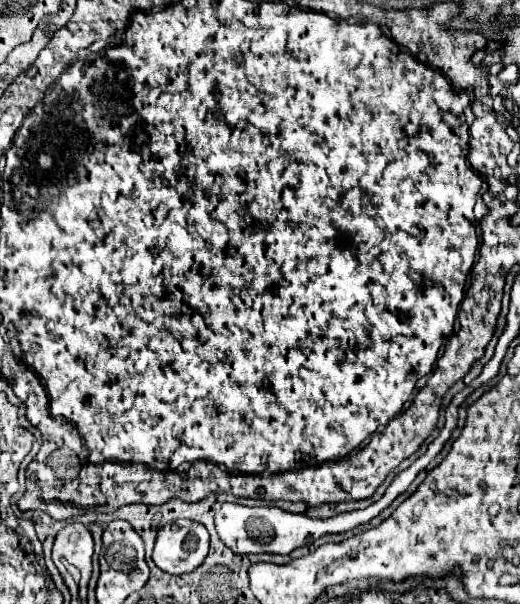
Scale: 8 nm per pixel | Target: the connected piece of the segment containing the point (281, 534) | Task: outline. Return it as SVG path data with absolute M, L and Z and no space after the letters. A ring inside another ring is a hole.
M476 383L468 385L464 391L460 391L458 395L454 395L452 403L448 405L446 409L446 425L444 429L440 431L440 435L428 445L428 451L426 455L422 455L420 459L416 459L408 469L400 471L394 481L390 483L390 487L386 489L386 493L374 501L370 507L366 509L360 509L360 511L348 511L348 513L342 513L342 515L336 515L336 517L328 517L328 519L312 519L308 515L302 515L302 513L288 513L284 509L278 509L278 507L244 507L244 505L238 505L238 503L222 503L220 511L216 513L216 531L222 539L222 543L226 547L230 547L234 553L242 553L242 555L248 555L248 553L282 553L282 555L288 555L290 551L294 551L296 547L302 547L302 545L308 545L312 541L316 541L318 537L322 535L328 535L328 533L344 533L348 529L354 529L358 525L364 525L368 523L370 519L374 519L384 507L388 507L400 493L404 493L410 483L414 481L414 477L442 451L444 443L450 439L452 431L456 429L456 421L458 421L458 408L462 405L462 401L476 389ZM268 529L272 529L272 535L268 535Z

